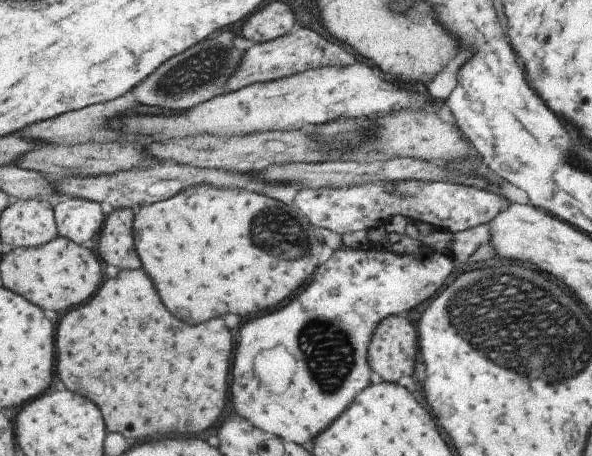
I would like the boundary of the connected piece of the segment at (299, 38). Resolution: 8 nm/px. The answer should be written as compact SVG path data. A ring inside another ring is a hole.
M298 28L267 43L255 43L244 51L241 60L238 68L227 80L224 93L239 91L256 83L267 83L312 69L345 67L356 62L356 58L344 46L326 40L324 36L320 36L310 28Z

